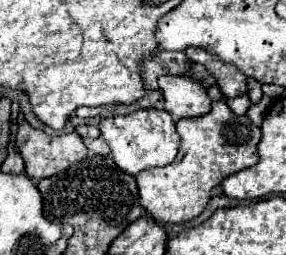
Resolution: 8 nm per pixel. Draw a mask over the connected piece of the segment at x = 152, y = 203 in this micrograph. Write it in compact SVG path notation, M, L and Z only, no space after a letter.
M219 100L213 102L211 112L195 118L179 118L177 132L181 146L177 158L163 168L149 168L135 176L139 186L139 200L147 216L159 224L181 224L197 218L211 198L211 190L223 178L257 164L257 142L261 130L245 116L237 116Z

